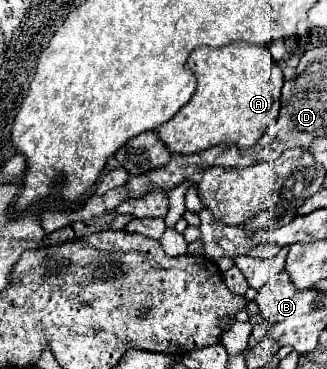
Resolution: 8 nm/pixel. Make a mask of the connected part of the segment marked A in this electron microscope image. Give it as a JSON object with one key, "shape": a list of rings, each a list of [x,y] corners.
{"shape":[[[233,42],[221,48],[207,48],[207,46],[195,48],[187,64],[195,72],[197,92],[171,120],[161,124],[157,130],[159,138],[167,144],[167,148],[173,154],[195,154],[217,144],[235,144],[239,148],[251,148],[261,136],[261,132],[277,120],[279,108],[281,108],[279,98],[281,98],[281,88],[285,78],[267,46]]]}

